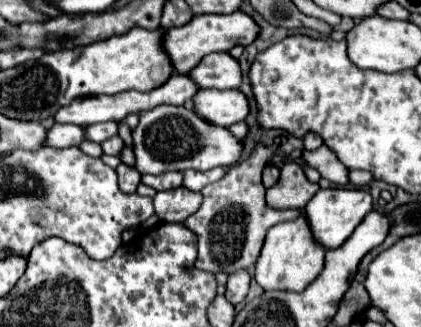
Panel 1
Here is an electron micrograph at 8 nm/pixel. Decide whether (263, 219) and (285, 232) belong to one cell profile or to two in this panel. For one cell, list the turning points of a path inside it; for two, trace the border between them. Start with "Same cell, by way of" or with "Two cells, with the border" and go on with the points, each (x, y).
Two cells, with the border (252, 270), (255, 267), (257, 260), (259, 259), (267, 230), (275, 226), (275, 224), (280, 224), (281, 222), (294, 220), (300, 214), (301, 210)

